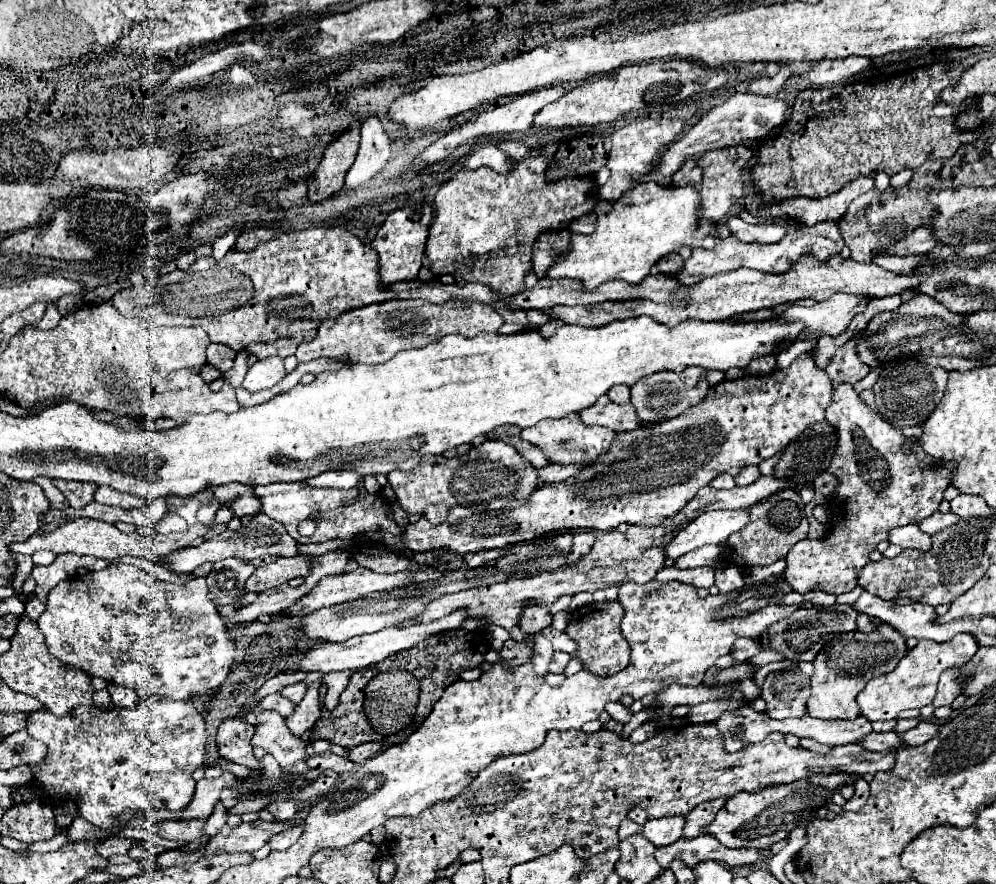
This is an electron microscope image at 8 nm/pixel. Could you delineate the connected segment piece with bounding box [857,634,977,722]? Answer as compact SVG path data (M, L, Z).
M957 634L951 642L933 642L933 640L921 640L913 650L909 650L897 664L897 668L889 674L881 674L859 692L857 704L861 710L861 716L867 720L893 720L903 710L909 708L923 708L933 702L937 692L937 682L943 670L953 666L967 664L973 654L977 652L977 642L971 634Z

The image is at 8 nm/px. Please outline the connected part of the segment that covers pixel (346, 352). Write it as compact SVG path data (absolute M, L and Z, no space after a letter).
M387 300L381 304L369 304L341 314L335 320L323 320L315 340L303 342L311 344L311 354L325 354L327 358L339 358L343 362L365 362L381 364L393 358L393 354L409 348L423 348L431 342L441 340L447 334L461 334L473 338L479 332L497 332L503 324L501 314L485 304L431 304L423 300Z

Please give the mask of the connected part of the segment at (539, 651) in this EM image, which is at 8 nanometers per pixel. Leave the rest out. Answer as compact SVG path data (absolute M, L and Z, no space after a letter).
M537 632L535 634L535 652L533 652L533 666L535 666L535 674L537 676L545 676L549 670L547 670L547 666L549 666L549 662L551 662L551 658L553 658L553 648L551 648L551 642L541 634L541 632Z

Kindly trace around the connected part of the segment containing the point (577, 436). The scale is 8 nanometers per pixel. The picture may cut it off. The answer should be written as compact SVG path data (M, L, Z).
M569 414L565 418L557 418L557 420L541 420L539 424L525 428L521 432L521 438L539 446L543 450L543 454L549 458L549 462L553 464L593 464L601 454L605 454L613 440L615 440L615 432L605 428L605 426L587 426L579 420L579 414Z

